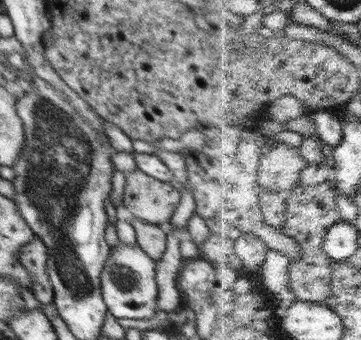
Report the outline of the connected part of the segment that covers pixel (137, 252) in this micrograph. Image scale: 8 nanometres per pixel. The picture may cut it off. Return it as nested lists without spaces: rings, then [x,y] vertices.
[[[120,243],[113,246],[101,274],[102,297],[108,311],[115,318],[138,318],[149,320],[157,314],[158,289],[155,261],[140,246],[127,246]]]

